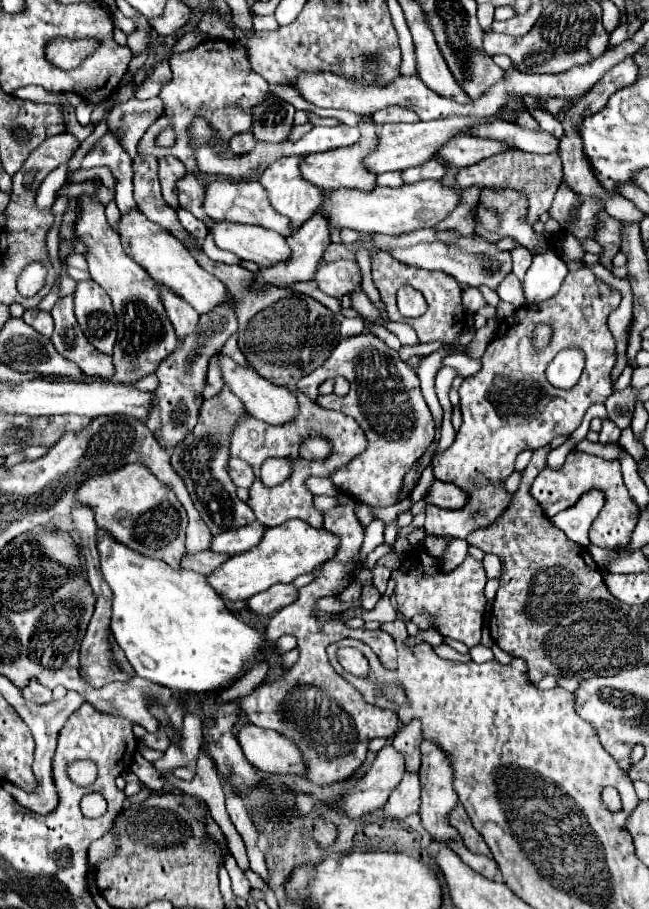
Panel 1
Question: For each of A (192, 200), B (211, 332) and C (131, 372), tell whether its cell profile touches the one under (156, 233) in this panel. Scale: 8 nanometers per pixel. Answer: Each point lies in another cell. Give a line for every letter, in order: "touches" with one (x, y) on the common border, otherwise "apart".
A: apart
B: touches (215, 305)
C: touches (133, 259)

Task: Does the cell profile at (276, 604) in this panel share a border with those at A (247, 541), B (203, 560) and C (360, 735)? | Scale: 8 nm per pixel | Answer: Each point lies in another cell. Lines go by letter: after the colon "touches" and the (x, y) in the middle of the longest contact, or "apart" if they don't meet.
A: apart
B: apart
C: touches (285, 605)

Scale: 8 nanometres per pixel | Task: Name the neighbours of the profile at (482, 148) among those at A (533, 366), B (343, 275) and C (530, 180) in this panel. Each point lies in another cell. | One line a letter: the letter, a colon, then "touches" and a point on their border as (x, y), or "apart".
A: apart
B: apart
C: touches (483, 159)

